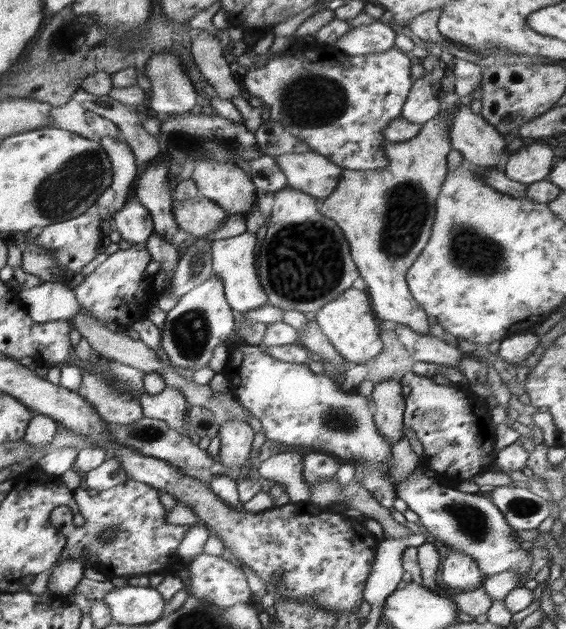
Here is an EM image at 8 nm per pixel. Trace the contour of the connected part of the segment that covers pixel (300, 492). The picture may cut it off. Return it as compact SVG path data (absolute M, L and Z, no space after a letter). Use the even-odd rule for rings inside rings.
M295 448L293 452L277 453L256 465L255 472L264 479L276 481L287 488L289 502L310 500L311 492L303 477L303 456L308 448Z

